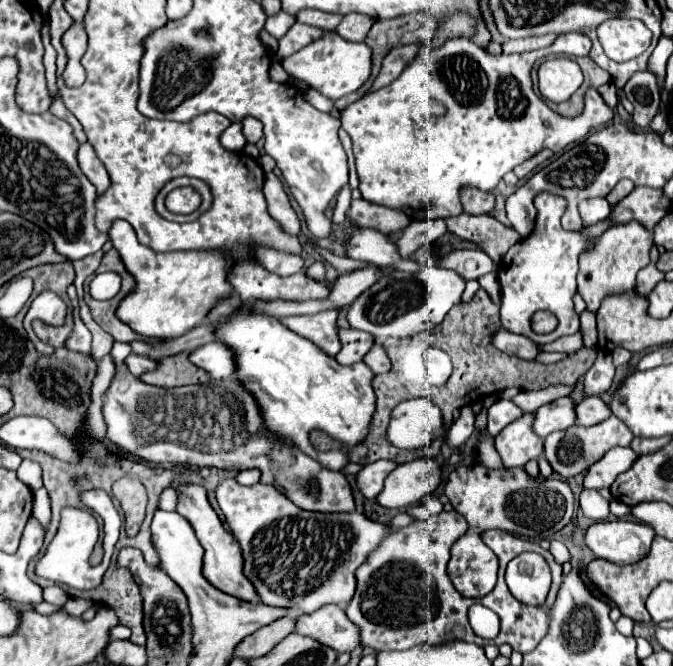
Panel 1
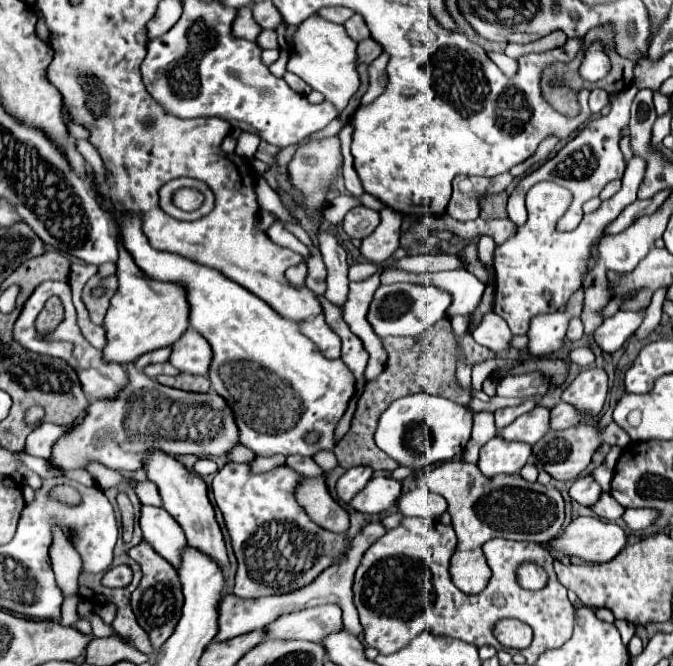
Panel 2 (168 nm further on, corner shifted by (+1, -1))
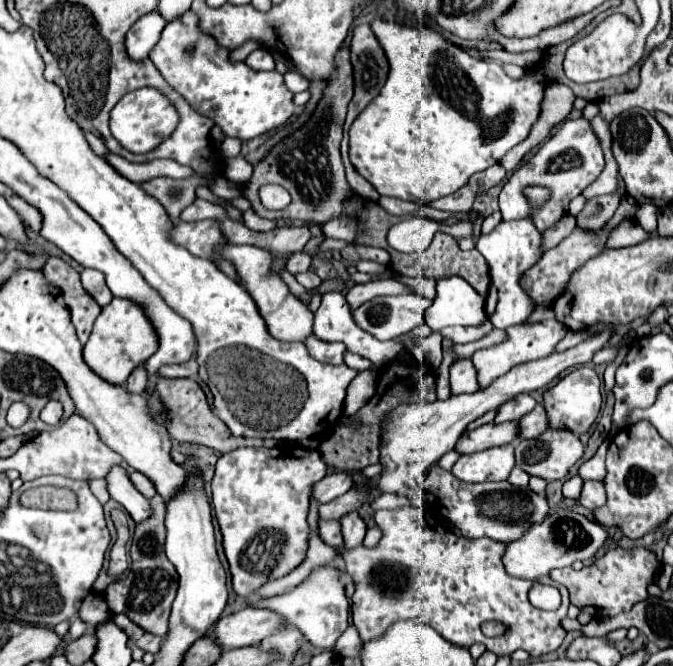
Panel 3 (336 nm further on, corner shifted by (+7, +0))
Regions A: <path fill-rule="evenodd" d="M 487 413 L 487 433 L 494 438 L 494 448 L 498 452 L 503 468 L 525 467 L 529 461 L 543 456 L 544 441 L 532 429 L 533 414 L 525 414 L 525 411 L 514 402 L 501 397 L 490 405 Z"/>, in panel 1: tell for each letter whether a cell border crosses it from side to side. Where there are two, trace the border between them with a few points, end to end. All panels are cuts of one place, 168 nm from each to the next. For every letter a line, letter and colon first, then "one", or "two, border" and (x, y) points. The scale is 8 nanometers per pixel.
A: two, border (524, 414), (509, 423), (494, 438)

